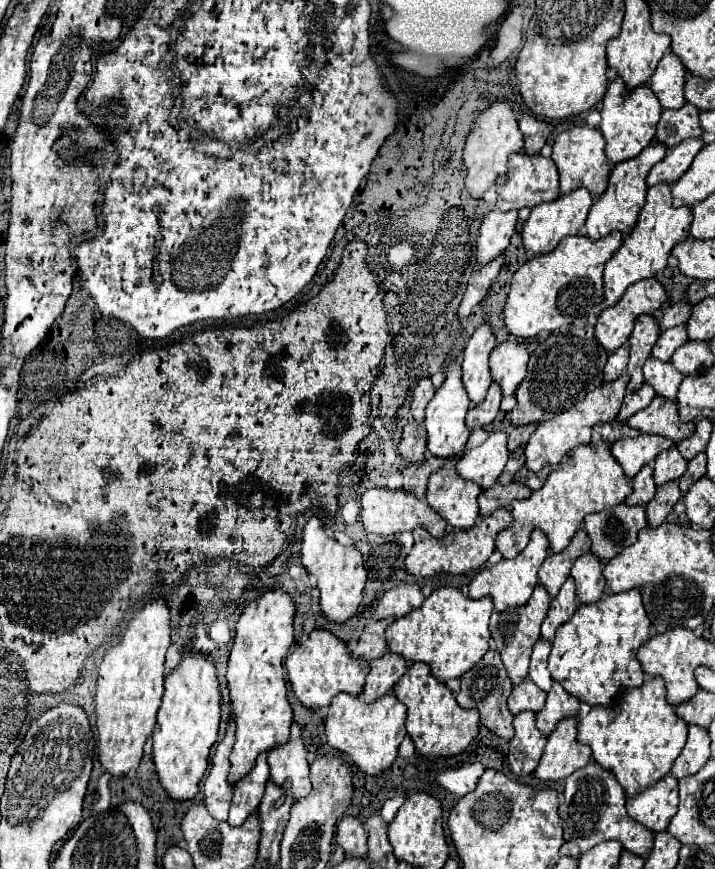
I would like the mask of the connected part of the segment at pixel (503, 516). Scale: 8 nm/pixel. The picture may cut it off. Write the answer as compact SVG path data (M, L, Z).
M502 508L502 510L496 510L488 518L478 518L476 524L468 532L450 532L444 540L432 540L432 536L428 536L428 532L424 532L424 528L416 528L414 546L412 546L410 554L406 556L406 572L412 574L414 578L432 578L442 572L454 574L454 576L478 572L480 568L484 568L490 554L494 552L494 540L498 536L498 532L502 532L510 526L512 526L512 516L508 510Z

